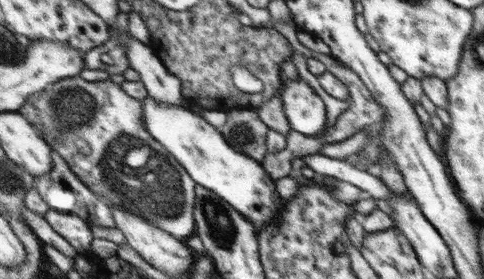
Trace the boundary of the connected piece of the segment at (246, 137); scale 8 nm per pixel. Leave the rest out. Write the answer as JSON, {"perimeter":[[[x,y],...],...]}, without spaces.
{"perimeter":[[[235,109],[226,111],[227,123],[220,131],[227,141],[239,149],[240,152],[262,162],[266,159],[269,150],[266,148],[266,136],[271,130],[259,119],[255,110]]]}

